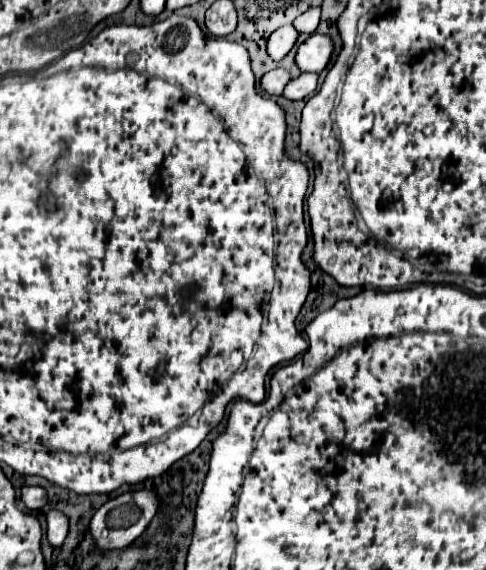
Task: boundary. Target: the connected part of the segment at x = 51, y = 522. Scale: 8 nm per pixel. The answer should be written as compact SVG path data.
M49 510L47 512L47 540L51 546L61 546L65 536L69 532L67 516L61 510Z

